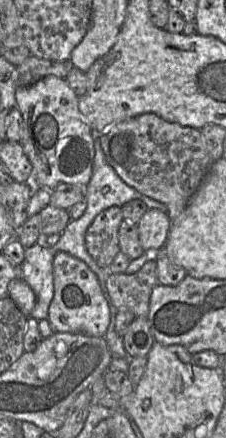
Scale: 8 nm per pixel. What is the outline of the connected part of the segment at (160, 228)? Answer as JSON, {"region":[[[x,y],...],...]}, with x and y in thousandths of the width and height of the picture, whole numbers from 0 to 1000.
{"region":[[[655,477],[606,514],[619,557],[642,575],[726,564],[757,518],[739,486],[699,477]]]}

